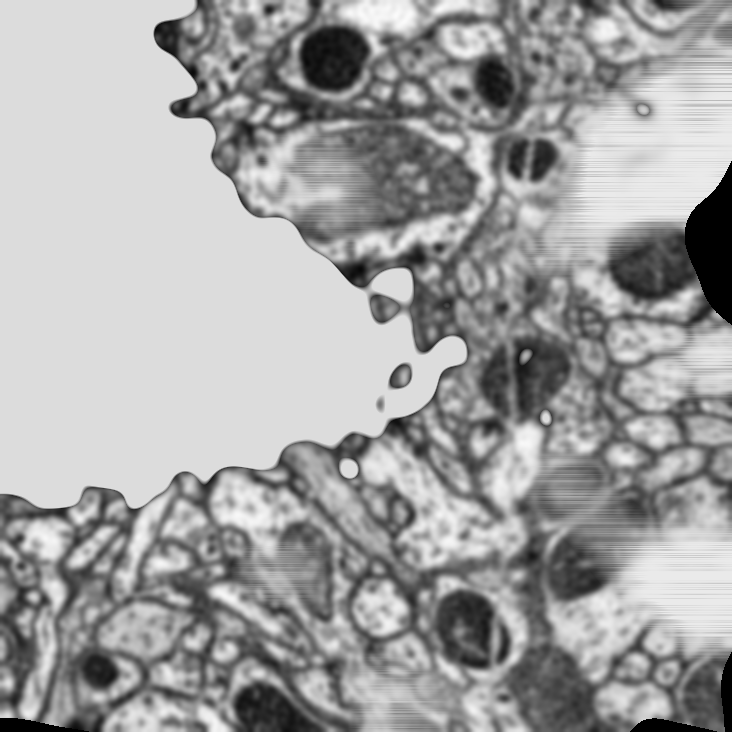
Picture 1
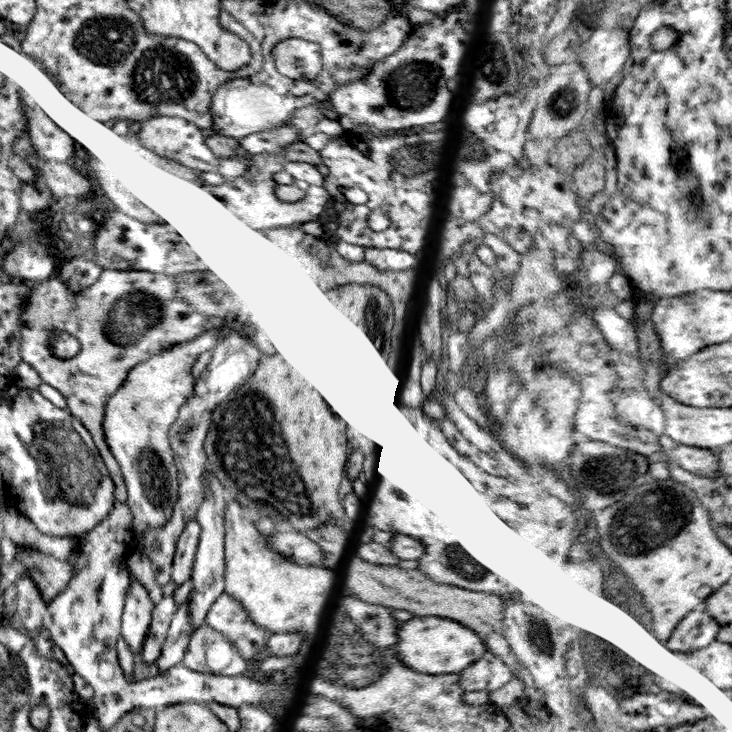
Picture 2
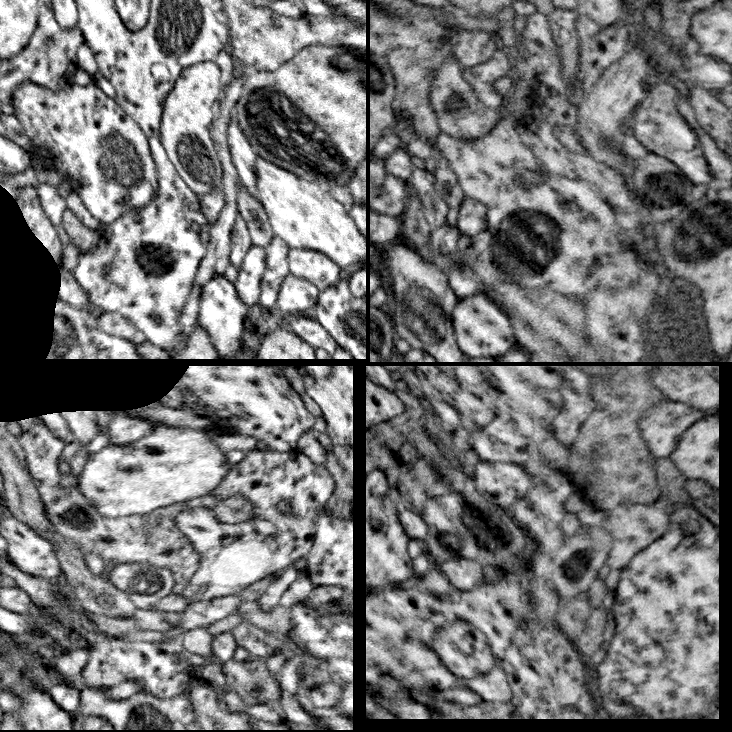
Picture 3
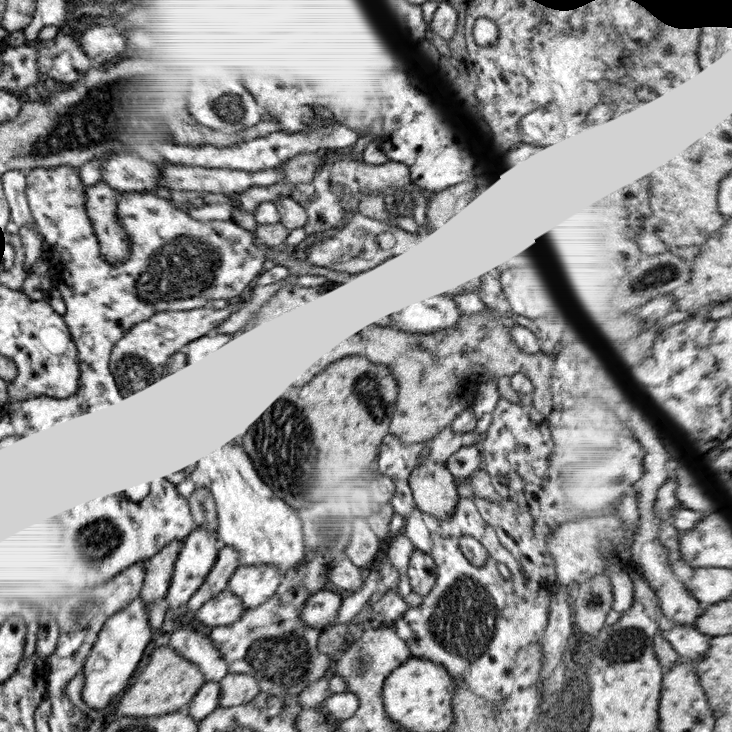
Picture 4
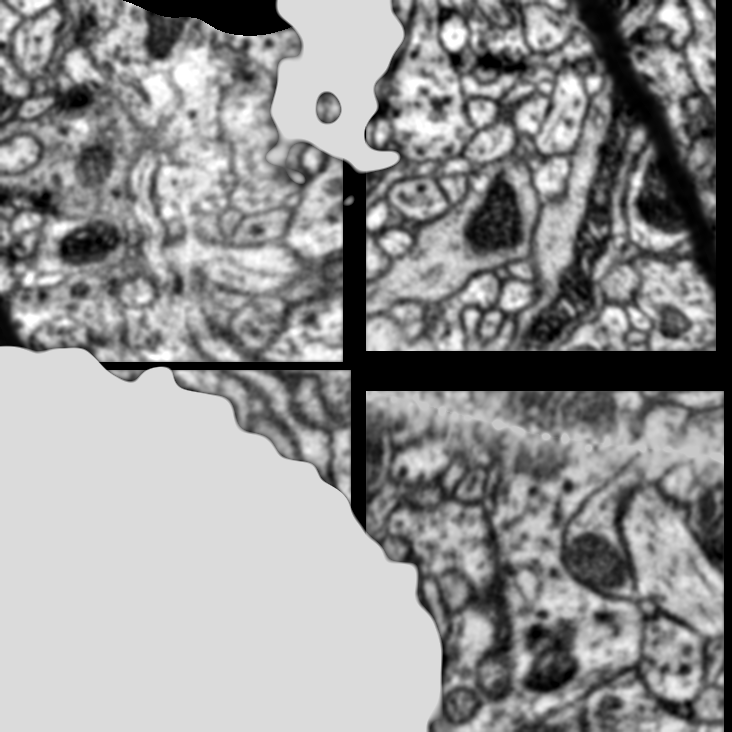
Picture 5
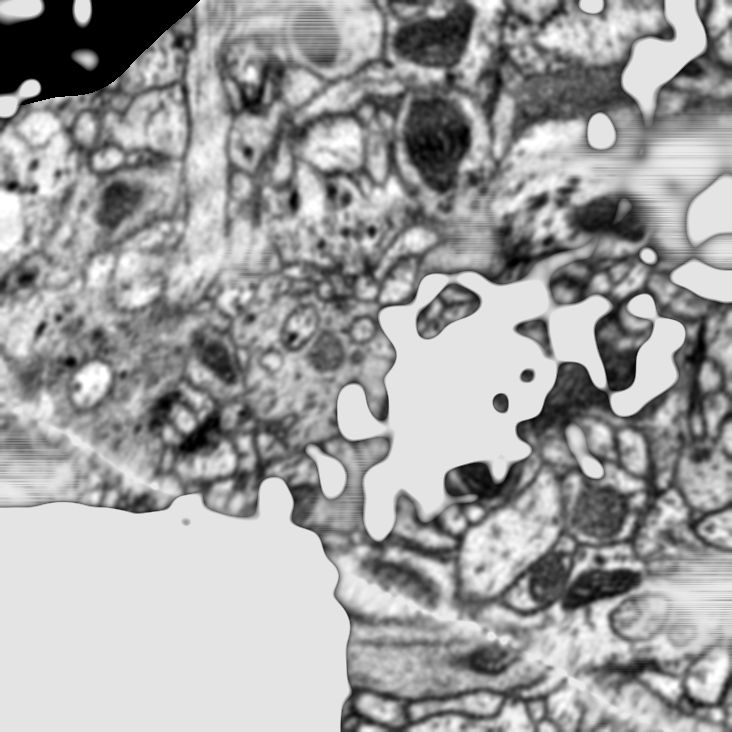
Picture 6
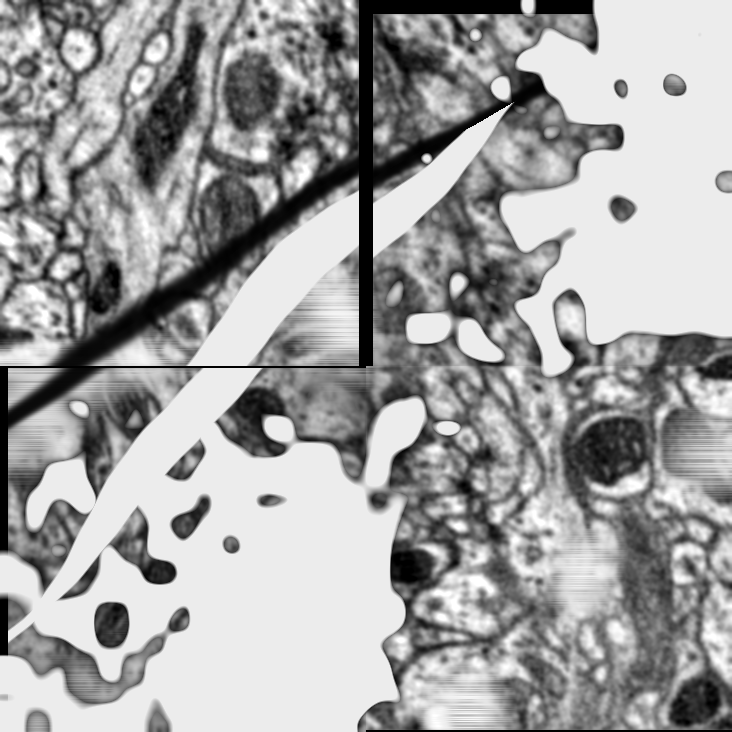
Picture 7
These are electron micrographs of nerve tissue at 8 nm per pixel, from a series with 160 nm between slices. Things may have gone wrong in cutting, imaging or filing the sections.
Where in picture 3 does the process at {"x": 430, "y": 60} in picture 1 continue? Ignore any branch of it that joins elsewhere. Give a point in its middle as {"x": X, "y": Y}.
{"x": 421, "y": 468}

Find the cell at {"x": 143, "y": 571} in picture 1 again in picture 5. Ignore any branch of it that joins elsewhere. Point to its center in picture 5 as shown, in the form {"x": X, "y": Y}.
{"x": 713, "y": 705}

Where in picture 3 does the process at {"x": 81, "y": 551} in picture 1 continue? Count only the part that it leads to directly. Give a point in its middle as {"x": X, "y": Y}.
{"x": 254, "y": 262}

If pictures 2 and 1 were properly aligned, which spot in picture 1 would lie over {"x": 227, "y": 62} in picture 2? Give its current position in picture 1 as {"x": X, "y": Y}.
{"x": 190, "y": 34}

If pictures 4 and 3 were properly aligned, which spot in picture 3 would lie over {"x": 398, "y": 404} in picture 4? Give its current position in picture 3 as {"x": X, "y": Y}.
{"x": 402, "y": 64}

